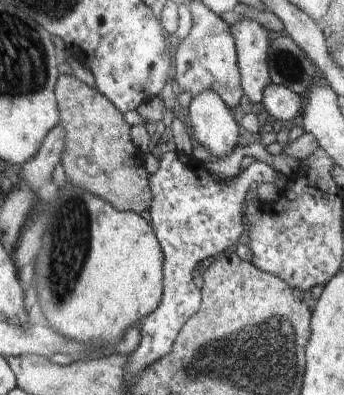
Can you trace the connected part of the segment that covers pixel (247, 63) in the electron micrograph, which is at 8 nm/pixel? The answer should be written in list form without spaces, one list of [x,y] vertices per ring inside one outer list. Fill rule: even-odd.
[[[241,17],[237,24],[229,26],[236,44],[242,91],[249,96],[251,102],[260,103],[265,87],[272,82],[267,62],[272,36],[249,17]]]

